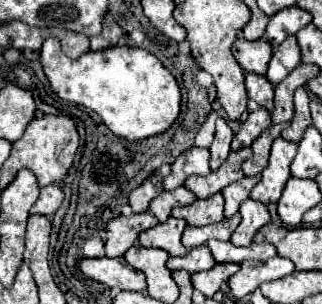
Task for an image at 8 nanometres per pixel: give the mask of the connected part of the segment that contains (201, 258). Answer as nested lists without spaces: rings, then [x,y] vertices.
[[[201,246],[197,250],[189,250],[187,256],[181,258],[171,258],[167,262],[169,270],[187,270],[191,274],[201,272],[201,270],[211,270],[217,262],[213,260],[213,254],[209,252],[207,246]]]

